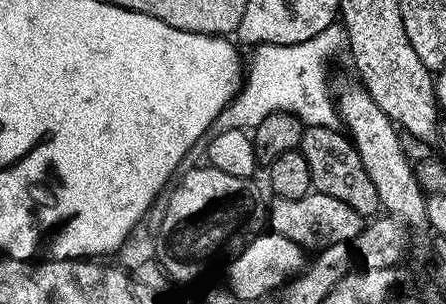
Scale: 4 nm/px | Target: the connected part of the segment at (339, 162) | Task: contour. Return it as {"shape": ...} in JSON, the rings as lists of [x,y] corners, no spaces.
{"shape":[[[306,126],[299,150],[307,161],[311,188],[316,194],[344,201],[364,217],[374,216],[380,210],[377,190],[371,183],[354,144],[342,130],[327,126]]]}

